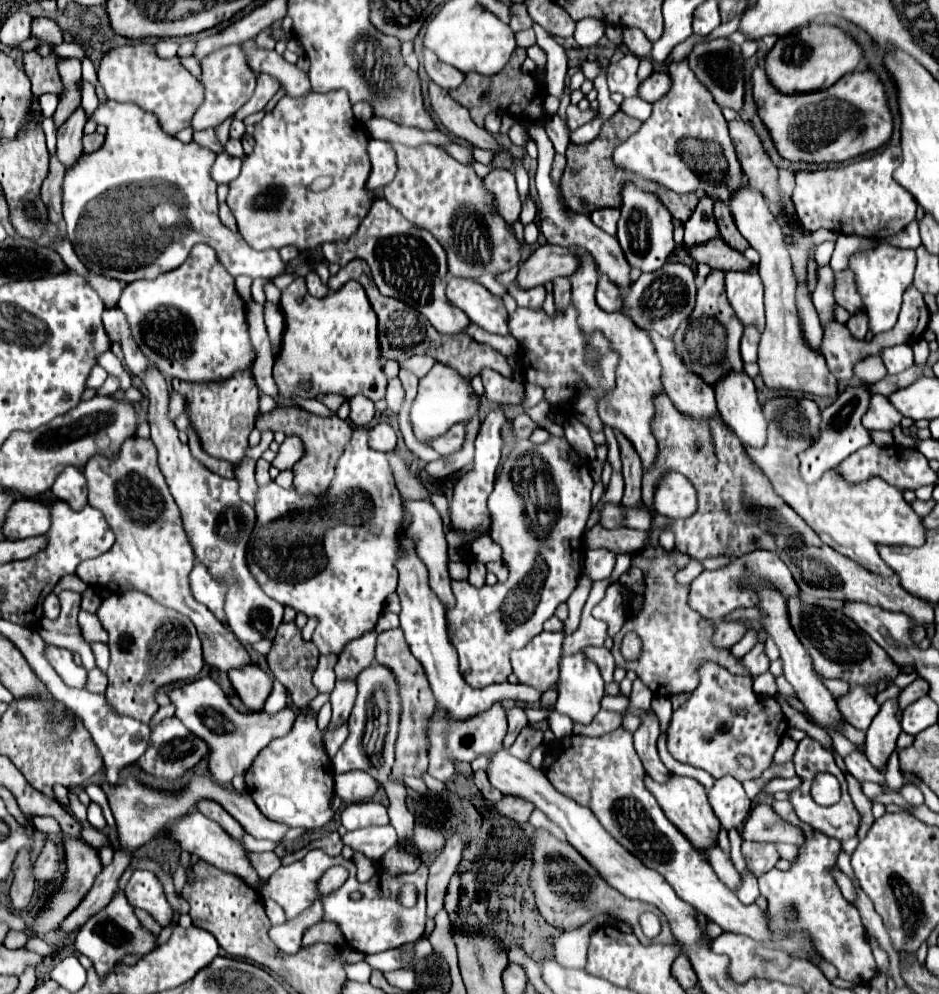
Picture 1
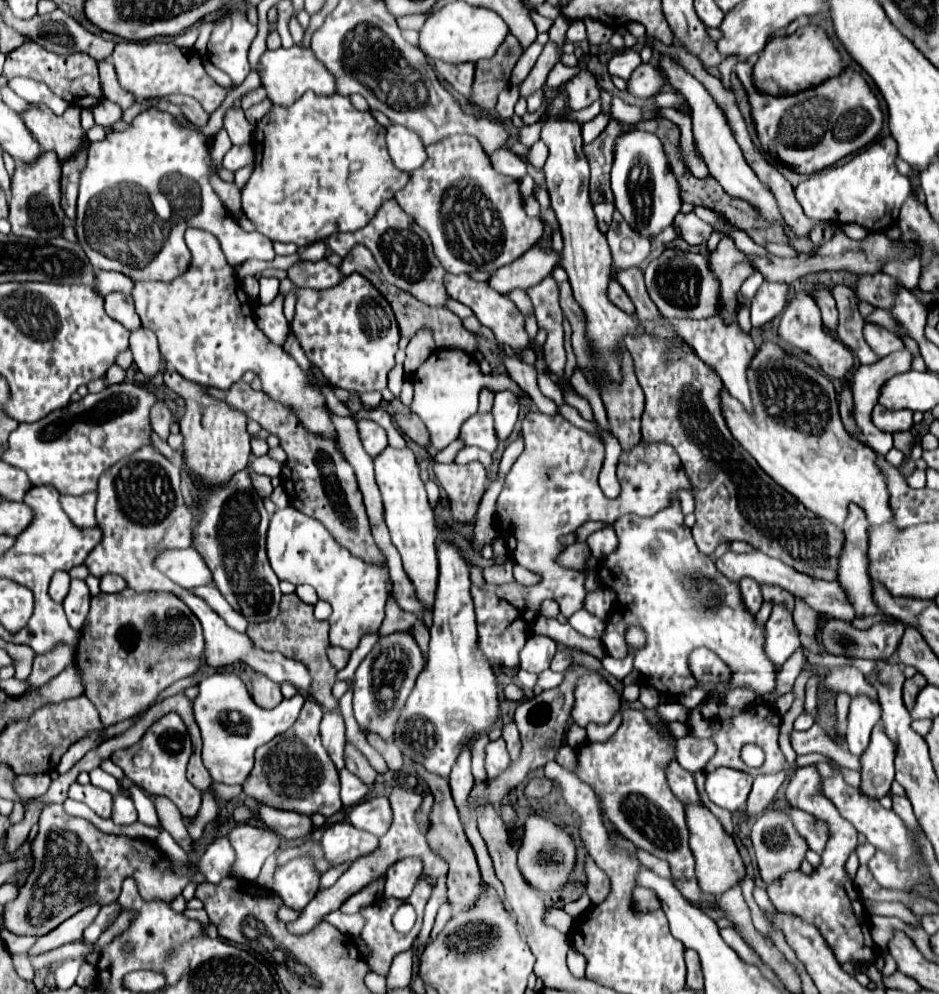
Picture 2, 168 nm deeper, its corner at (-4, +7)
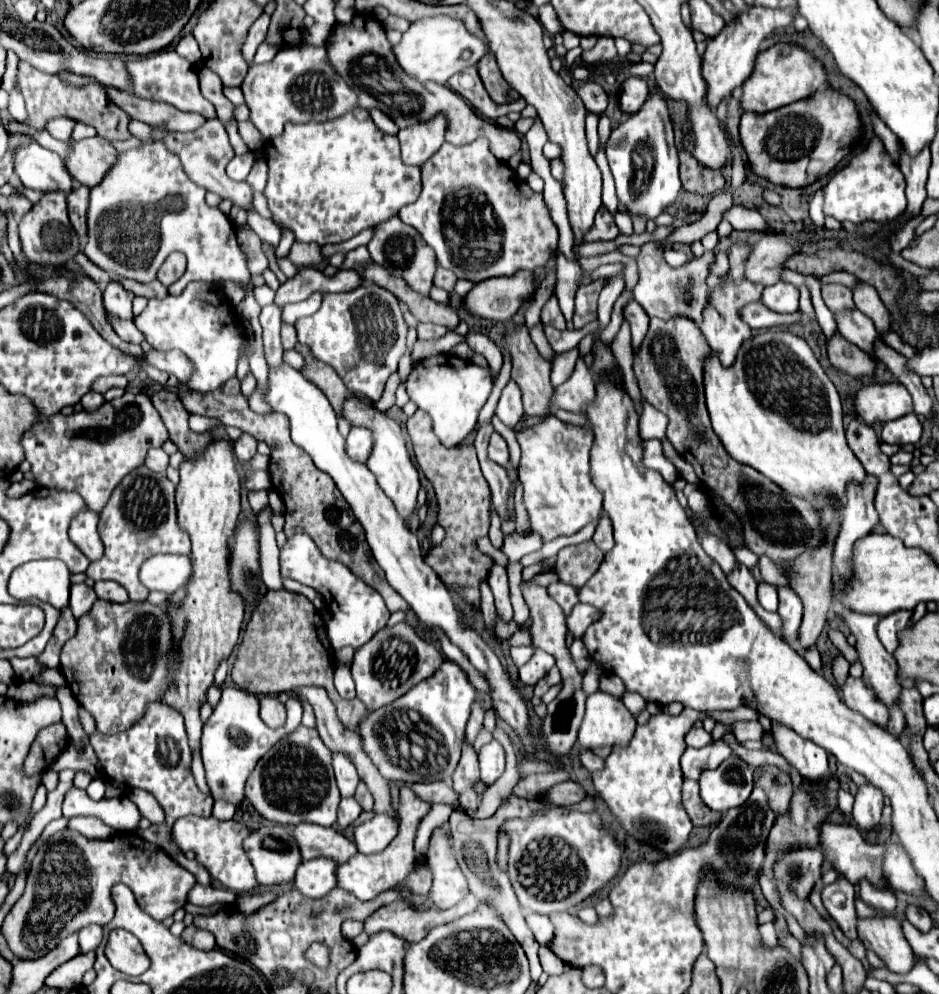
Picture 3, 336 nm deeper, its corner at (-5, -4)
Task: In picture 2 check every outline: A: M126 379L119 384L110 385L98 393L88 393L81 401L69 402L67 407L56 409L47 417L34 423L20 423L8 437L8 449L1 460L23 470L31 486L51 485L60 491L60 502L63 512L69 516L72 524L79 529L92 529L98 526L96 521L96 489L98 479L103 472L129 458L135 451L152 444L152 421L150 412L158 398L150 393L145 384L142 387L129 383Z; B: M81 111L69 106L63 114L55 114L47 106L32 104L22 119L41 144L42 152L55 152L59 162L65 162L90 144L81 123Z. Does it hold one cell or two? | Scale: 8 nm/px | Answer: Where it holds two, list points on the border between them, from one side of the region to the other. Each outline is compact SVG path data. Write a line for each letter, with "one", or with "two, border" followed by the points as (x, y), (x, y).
A: two, border (95, 492), (90, 491), (78, 495), (60, 494)
B: one

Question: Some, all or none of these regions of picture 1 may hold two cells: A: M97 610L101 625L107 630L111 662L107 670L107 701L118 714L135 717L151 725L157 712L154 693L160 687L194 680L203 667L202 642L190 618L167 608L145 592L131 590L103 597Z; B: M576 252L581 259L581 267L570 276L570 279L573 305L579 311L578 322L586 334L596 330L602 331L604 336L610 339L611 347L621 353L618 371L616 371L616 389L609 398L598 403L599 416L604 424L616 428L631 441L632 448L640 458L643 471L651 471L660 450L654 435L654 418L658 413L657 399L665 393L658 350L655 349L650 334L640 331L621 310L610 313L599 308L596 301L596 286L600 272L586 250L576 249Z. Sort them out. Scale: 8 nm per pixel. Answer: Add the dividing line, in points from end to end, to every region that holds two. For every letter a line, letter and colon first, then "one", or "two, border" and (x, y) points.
A: one
B: one

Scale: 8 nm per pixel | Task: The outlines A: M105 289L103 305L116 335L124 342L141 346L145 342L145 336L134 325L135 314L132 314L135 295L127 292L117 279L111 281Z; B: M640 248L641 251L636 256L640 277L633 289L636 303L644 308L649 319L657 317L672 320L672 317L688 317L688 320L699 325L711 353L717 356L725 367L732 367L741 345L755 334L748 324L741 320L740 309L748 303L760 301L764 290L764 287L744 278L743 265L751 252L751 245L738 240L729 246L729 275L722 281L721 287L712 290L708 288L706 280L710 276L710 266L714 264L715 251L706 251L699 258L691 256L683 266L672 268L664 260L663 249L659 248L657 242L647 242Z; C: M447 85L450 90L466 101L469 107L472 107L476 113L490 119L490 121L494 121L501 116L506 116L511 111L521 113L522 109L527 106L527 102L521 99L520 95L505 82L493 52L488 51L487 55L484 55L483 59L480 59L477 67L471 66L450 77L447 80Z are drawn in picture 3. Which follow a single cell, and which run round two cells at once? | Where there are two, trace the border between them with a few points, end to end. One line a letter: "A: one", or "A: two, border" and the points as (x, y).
A: two, border (107, 315), (110, 314), (115, 318), (132, 321)
B: two, border (711, 290), (708, 302), (702, 312), (702, 320), (698, 324)
C: two, border (477, 67), (476, 71), (484, 89), (496, 103), (501, 104), (520, 99)

